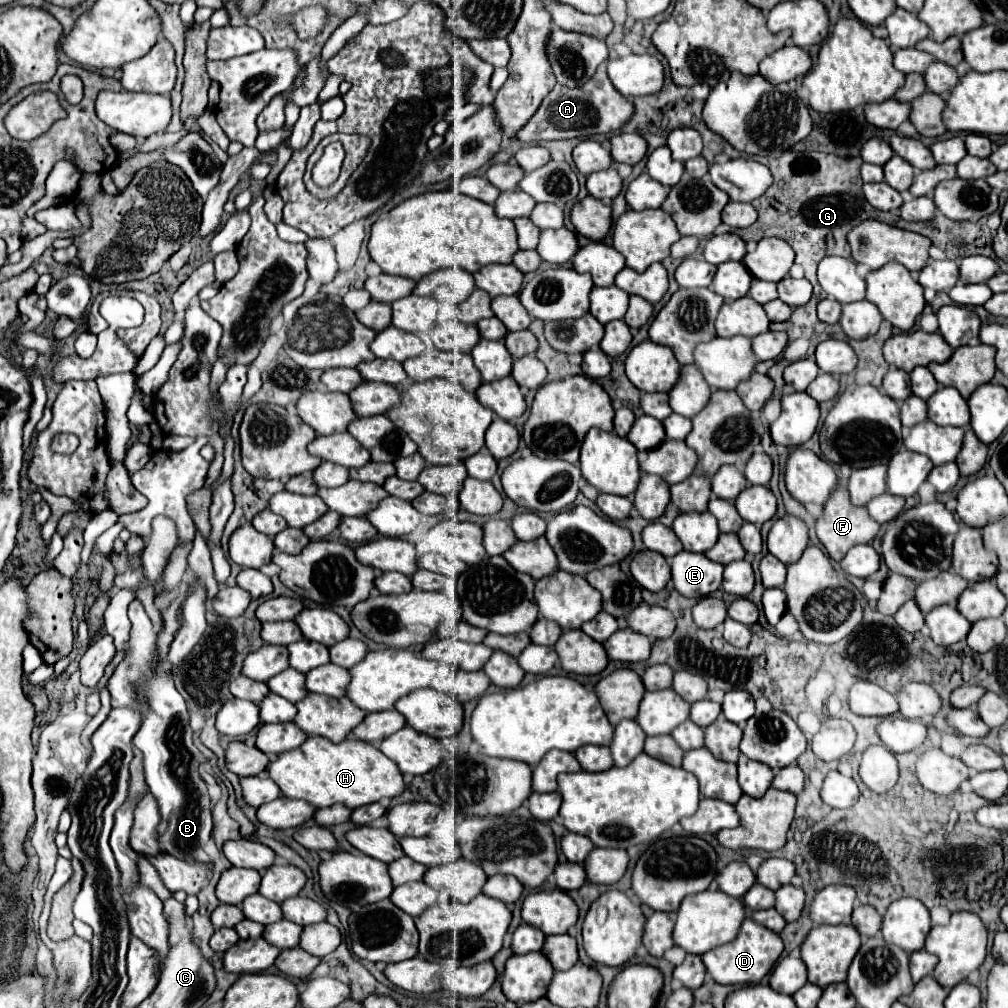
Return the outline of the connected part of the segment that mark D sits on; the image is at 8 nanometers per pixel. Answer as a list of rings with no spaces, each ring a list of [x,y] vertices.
[[[743,920],[735,940],[705,952],[701,958],[703,958],[703,964],[709,972],[709,976],[715,982],[719,982],[719,984],[751,984],[751,982],[759,982],[773,968],[773,964],[777,962],[781,952],[783,952],[783,942],[781,942],[779,934],[757,924],[755,920]]]

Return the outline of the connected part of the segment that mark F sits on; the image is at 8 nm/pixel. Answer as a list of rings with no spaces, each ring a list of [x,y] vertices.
[[[837,484],[837,488],[831,492],[829,500],[825,502],[821,518],[817,518],[817,522],[815,522],[815,530],[817,530],[817,538],[827,548],[829,556],[833,560],[843,560],[843,556],[847,554],[847,550],[853,548],[855,544],[871,544],[872,546],[871,540],[879,532],[879,526],[877,526],[875,520],[869,518],[865,506],[853,506],[851,504],[847,486],[845,484]]]

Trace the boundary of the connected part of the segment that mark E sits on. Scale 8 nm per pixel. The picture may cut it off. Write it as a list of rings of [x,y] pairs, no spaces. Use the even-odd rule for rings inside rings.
[[[683,550],[673,556],[671,574],[673,588],[681,592],[681,596],[703,598],[721,586],[723,566],[709,560],[705,554]]]

